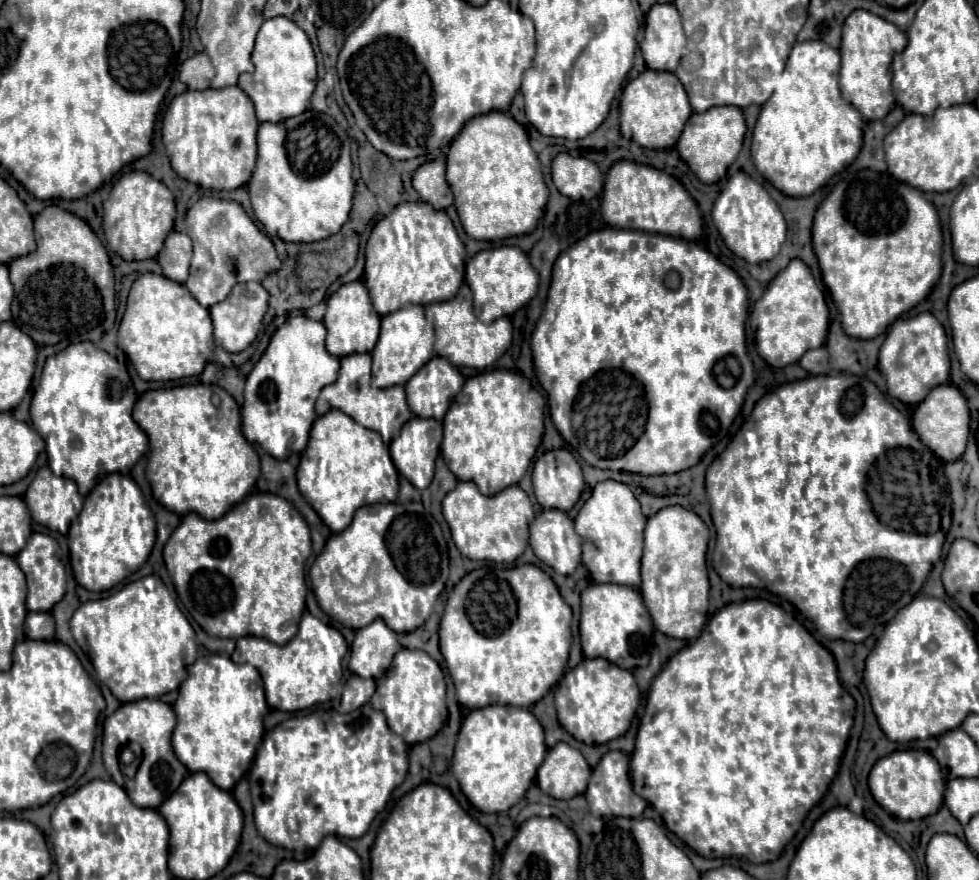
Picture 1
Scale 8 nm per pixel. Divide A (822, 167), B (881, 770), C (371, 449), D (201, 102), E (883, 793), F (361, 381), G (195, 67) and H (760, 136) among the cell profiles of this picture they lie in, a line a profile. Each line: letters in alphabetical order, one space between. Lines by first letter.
A H
B E
C
D
F
G

